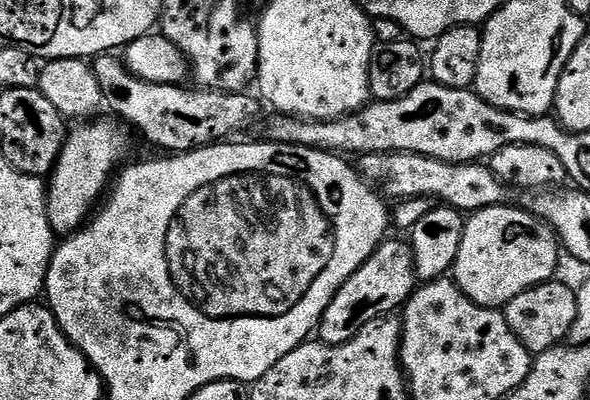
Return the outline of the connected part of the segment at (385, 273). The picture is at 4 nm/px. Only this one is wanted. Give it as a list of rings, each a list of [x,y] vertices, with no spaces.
[[[387,237],[372,253],[372,257],[334,294],[334,300],[324,309],[322,320],[318,322],[316,335],[328,345],[347,343],[368,321],[382,315],[397,312],[416,290],[414,273],[414,249],[405,238]]]

